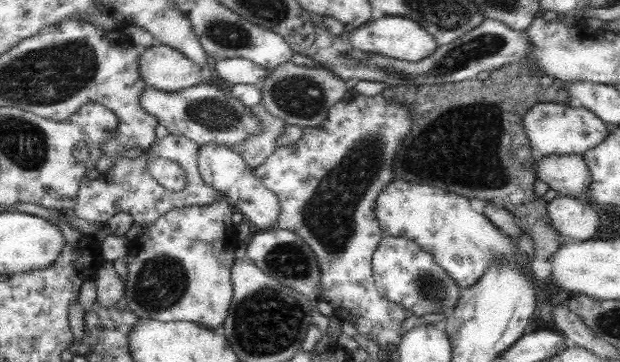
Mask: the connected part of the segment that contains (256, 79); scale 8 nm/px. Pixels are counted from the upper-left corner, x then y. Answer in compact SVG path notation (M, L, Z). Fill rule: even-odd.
M227 58L215 62L215 76L233 84L255 84L257 88L267 80L267 70L261 66L255 66L249 60L243 58Z

